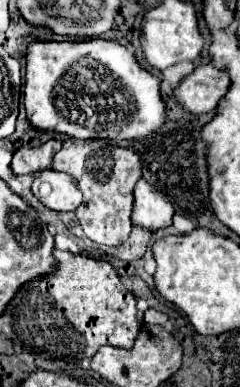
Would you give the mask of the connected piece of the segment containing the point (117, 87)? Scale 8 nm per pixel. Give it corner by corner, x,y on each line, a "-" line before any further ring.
88,40
84,44
32,42
26,54
24,106
34,128
62,132
78,140
110,138
112,128
116,128
116,140
150,138
166,122
166,104
160,94
158,76
142,68
130,50
112,40

